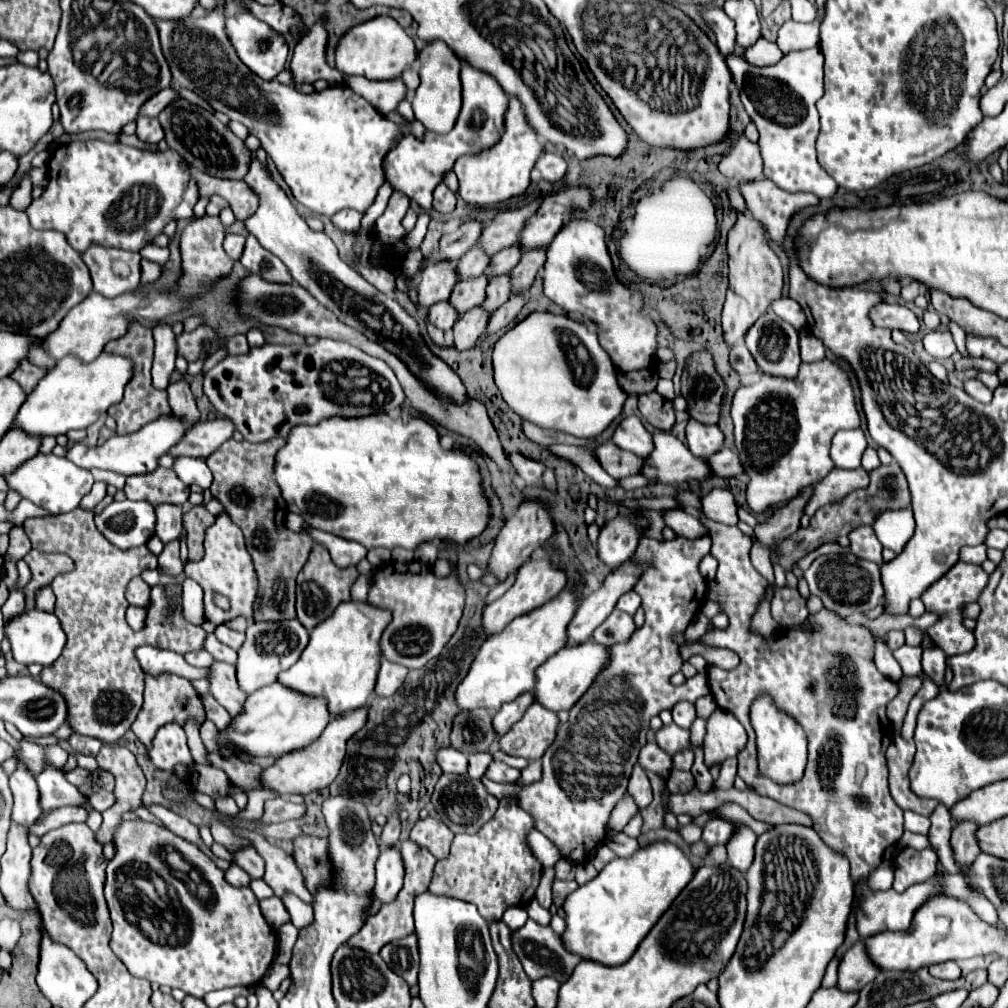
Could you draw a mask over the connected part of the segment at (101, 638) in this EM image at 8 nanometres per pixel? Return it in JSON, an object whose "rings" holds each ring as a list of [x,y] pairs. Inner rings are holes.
{"rings":[[[76,508],[62,516],[26,518],[22,526],[32,548],[40,552],[68,554],[74,560],[74,570],[58,574],[50,584],[56,594],[54,614],[60,618],[68,642],[62,656],[52,666],[42,668],[40,682],[64,696],[68,706],[66,724],[76,734],[112,744],[128,732],[142,706],[144,672],[134,656],[134,648],[150,644],[186,654],[202,648],[206,632],[182,618],[181,595],[174,599],[166,598],[162,585],[151,587],[151,605],[147,610],[144,630],[134,632],[128,626],[124,620],[124,612],[128,608],[128,600],[124,598],[126,584],[134,576],[140,576],[142,570],[158,568],[158,562],[148,546],[136,546],[136,550],[120,550],[112,546],[104,534],[100,534],[92,516],[92,512]],[[173,601],[174,609],[170,606]]]}

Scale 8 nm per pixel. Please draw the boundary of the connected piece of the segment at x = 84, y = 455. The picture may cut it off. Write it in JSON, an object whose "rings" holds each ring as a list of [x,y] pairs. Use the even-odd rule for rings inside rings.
{"rings":[[[174,414],[158,418],[150,424],[146,424],[142,430],[138,430],[136,434],[126,434],[126,436],[112,436],[108,438],[104,444],[98,446],[86,446],[82,442],[74,444],[72,448],[68,448],[66,458],[86,470],[92,468],[100,468],[100,470],[112,470],[118,472],[122,476],[136,476],[136,474],[148,474],[152,470],[158,468],[158,456],[166,454],[176,442],[180,442],[180,434],[184,434],[188,430],[188,424],[176,420]]]}

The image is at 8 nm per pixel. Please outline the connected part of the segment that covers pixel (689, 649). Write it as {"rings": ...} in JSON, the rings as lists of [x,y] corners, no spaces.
{"rings":[[[694,642],[690,646],[679,647],[680,656],[683,662],[689,660],[690,656],[700,654],[708,664],[714,664],[722,670],[734,670],[740,664],[740,656],[728,648],[716,648],[708,646],[706,642]]]}

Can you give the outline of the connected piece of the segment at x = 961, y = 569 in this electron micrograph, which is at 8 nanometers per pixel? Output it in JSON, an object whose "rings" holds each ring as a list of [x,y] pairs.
{"rings":[[[960,560],[960,562],[956,562],[956,566],[952,566],[952,570],[948,570],[948,574],[944,574],[944,578],[940,578],[940,582],[934,582],[922,594],[922,602],[926,604],[926,610],[940,614],[940,620],[934,626],[930,626],[930,638],[934,640],[936,646],[944,648],[946,656],[964,654],[964,652],[972,650],[974,634],[964,628],[964,624],[962,624],[962,610],[960,608],[962,608],[962,604],[976,602],[980,598],[982,590],[988,584],[988,578],[990,578],[990,574],[986,574],[986,570],[982,566],[964,564]]]}

